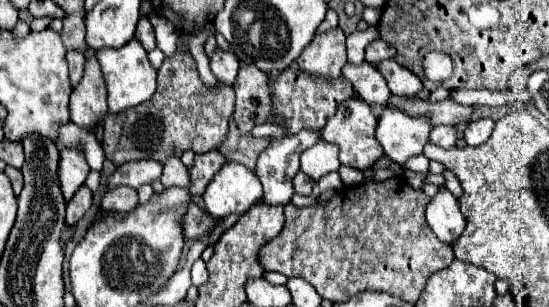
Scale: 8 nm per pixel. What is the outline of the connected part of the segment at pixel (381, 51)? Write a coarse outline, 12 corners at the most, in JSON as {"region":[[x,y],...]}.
{"region":[[376,39],[366,47],[366,61],[378,65],[396,55],[396,49]]}

